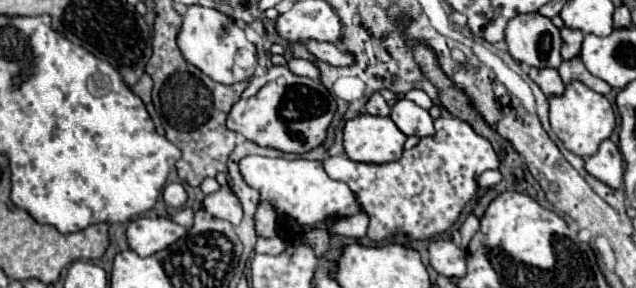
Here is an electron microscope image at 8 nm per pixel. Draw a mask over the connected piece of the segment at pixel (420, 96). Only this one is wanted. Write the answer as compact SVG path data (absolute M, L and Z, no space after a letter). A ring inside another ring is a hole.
M411 90L411 92L407 92L407 94L405 94L405 98L413 100L415 104L419 104L419 106L421 106L421 108L425 108L425 110L429 110L429 108L433 106L431 98L429 98L423 90Z

